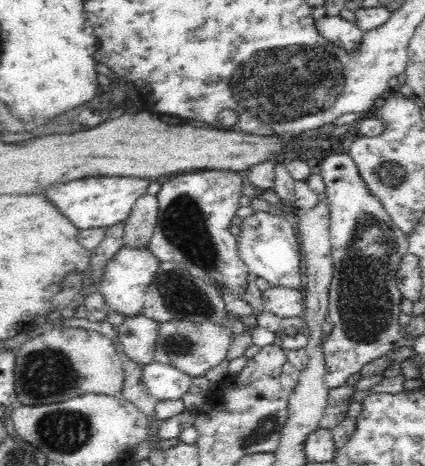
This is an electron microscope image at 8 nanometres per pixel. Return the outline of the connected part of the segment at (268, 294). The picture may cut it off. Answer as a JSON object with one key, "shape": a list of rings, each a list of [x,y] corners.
{"shape":[[[281,286],[261,292],[264,310],[282,318],[300,317],[306,308],[303,289]]]}

